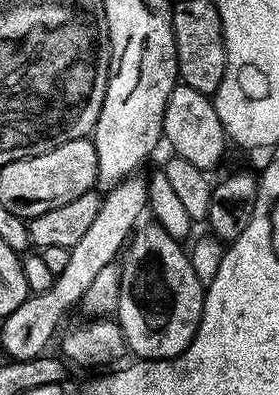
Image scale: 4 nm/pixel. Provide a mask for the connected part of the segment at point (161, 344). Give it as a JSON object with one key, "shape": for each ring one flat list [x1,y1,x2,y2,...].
{"shape":[[138,224,134,229,127,242,127,252,119,261,121,282,115,320,121,326,128,352,134,353,134,358,176,359,197,334,205,306,205,289,191,267,182,242,167,235,159,224,145,224]]}

